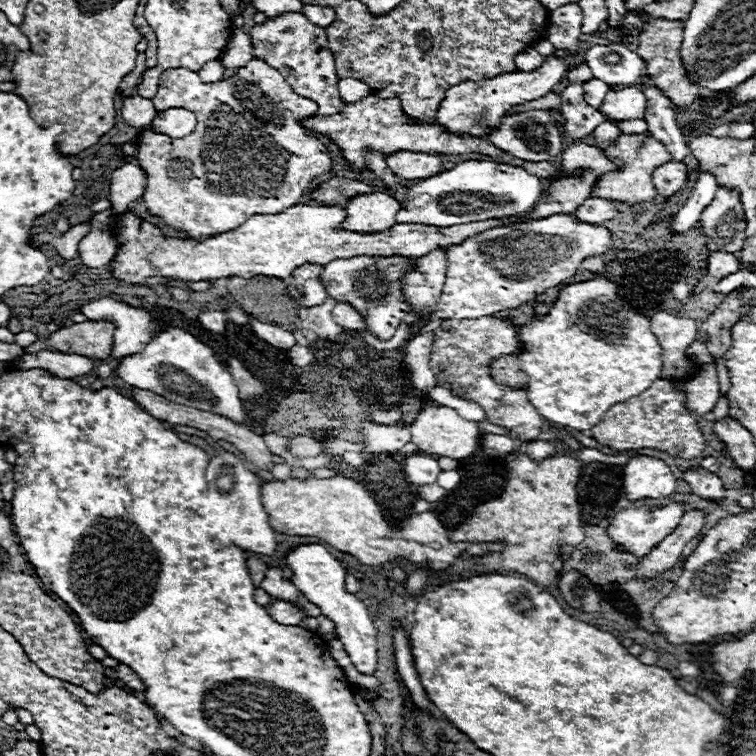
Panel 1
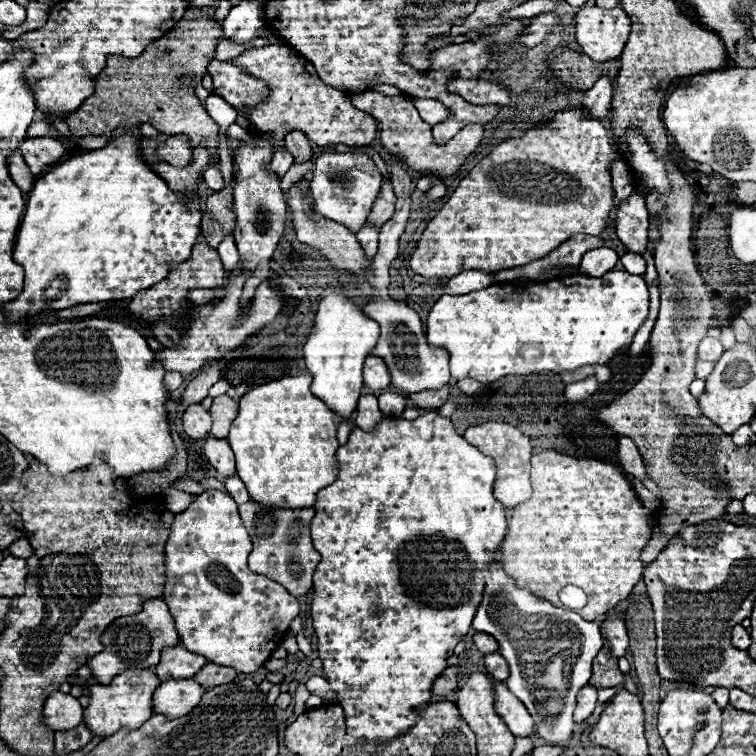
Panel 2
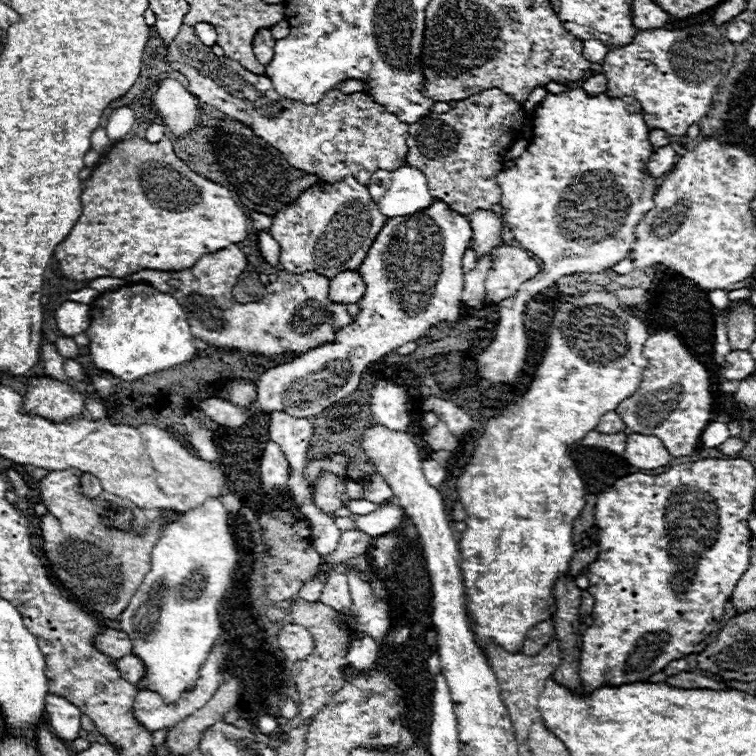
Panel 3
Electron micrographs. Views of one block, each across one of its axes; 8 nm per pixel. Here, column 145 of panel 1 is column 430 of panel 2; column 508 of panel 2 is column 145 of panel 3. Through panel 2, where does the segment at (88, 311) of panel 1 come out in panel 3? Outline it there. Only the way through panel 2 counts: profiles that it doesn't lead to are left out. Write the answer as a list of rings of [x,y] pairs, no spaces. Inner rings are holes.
[[[136,282],[120,286],[114,292],[100,294],[90,304],[90,326],[86,330],[90,340],[90,358],[94,366],[120,380],[138,380],[146,374],[172,368],[194,358],[190,326],[180,304],[150,284]]]

